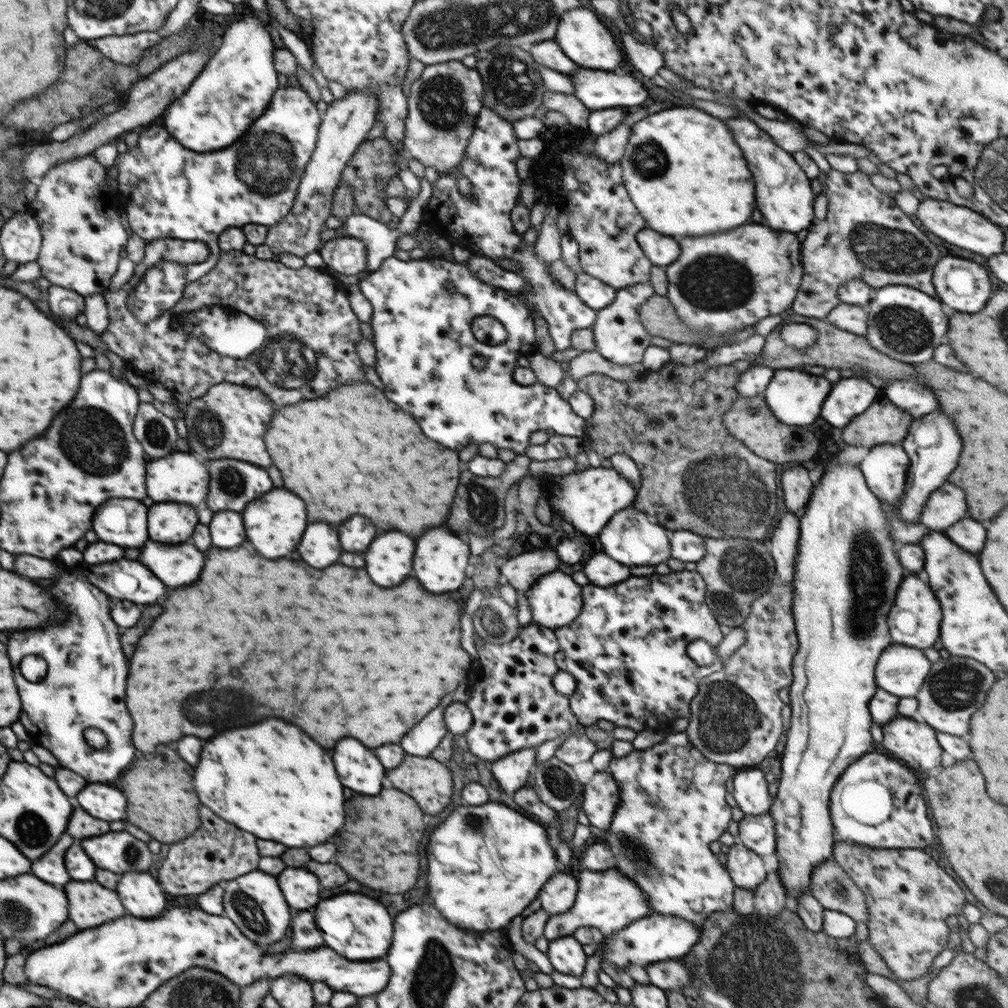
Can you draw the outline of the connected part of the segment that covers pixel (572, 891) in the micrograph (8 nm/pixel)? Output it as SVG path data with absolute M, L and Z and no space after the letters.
M554 874L540 890L540 904L551 916L562 914L574 906L578 889L579 882L572 875Z

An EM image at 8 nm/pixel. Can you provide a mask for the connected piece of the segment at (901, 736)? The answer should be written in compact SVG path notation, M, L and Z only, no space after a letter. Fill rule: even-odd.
M898 716L883 727L883 746L912 770L928 772L940 764L943 748L937 739L937 730L924 722Z

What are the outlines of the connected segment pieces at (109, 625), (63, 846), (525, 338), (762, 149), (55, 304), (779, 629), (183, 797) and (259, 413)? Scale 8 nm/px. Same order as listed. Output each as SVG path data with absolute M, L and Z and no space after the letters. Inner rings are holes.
M64 570L48 590L64 604L68 606L68 620L50 626L44 630L24 630L24 632L14 632L10 634L8 640L8 656L12 660L12 666L16 670L14 678L20 690L22 698L22 716L20 722L30 734L30 740L36 742L38 746L50 748L50 752L60 760L60 767L68 768L78 772L82 778L88 782L108 782L116 780L134 760L136 748L132 744L132 718L126 710L126 676L128 676L128 662L122 654L120 648L120 632L118 626L110 618L108 610L108 596L100 592L96 586L92 586L82 574L74 570ZM28 654L36 654L44 658L48 664L45 677L38 682L28 682L20 674L20 660ZM97 728L101 730L108 739L108 746L104 750L94 750L90 744L84 740L84 730Z
M64 834L60 838L60 842L48 852L44 854L44 858L38 858L32 864L32 874L36 874L40 880L52 884L52 886L64 886L70 882L70 876L64 868L64 854L66 850L74 844L74 838Z
M392 255L358 285L373 308L369 322L376 348L375 370L384 384L384 394L390 402L414 416L430 440L436 440L450 450L461 450L471 442L478 445L490 442L497 450L512 450L518 455L525 454L530 446L530 436L538 430L566 437L583 437L587 419L578 416L555 388L540 382L522 386L514 380L513 372L520 356L536 351L537 347L534 316L516 295L480 281L464 263L452 263L442 256L401 261ZM448 281L453 284L452 289L445 286ZM477 316L499 320L507 330L508 338L496 346L480 342L471 329L471 322ZM476 356L488 360L484 369L477 370L472 365L472 358Z
M744 118L726 120L736 144L742 148L748 168L754 176L756 186L756 204L758 210L764 214L764 220L774 230L783 230L798 234L801 230L807 231L815 223L815 200L811 180L808 179L802 168L796 164L792 155L783 148L774 144L774 140L766 134L755 122Z
M51 283L48 293L45 304L48 304L52 314L62 320L75 320L76 316L85 310L85 298L81 294Z
M778 574L771 587L758 599L751 602L746 620L741 624L746 632L745 642L723 663L723 668L700 679L700 690L691 704L692 716L685 731L690 742L704 755L704 758L720 764L727 764L736 771L758 767L768 758L782 736L782 707L778 693L793 681L792 662L799 642L792 610L795 588L791 583L783 584Z
M158 746L156 754L150 754L150 758L146 756L148 754L134 760L120 780L122 792L128 798L128 820L158 842L174 844L196 832L201 825L198 820L200 802L192 786L194 768L186 766L186 762L166 746Z
M221 382L220 384L211 386L208 392L196 397L189 403L184 405L186 426L188 426L188 434L186 436L190 448L204 456L206 460L218 460L218 458L234 458L234 460L244 460L244 462L252 462L258 466L270 466L272 460L266 452L264 446L264 432L268 430L268 422L272 420L272 412L274 412L274 404L268 400L266 394L260 394L260 390L254 388L244 388L244 386L236 386L230 382Z

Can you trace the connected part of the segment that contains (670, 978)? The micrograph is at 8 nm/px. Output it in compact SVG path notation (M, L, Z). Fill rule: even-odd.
M668 959L647 964L645 971L648 973L650 982L664 992L682 992L684 986L691 982L689 969L679 959Z

